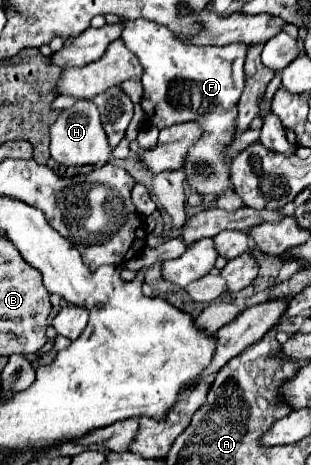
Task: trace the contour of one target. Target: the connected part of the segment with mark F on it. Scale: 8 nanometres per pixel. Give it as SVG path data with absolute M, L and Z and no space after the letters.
M127 20L125 22L125 30L121 34L125 46L139 58L139 62L143 64L145 72L143 72L143 98L141 98L141 108L145 110L145 116L149 120L149 124L157 126L157 128L167 128L179 122L189 122L195 120L201 124L201 128L205 130L201 142L195 144L195 148L191 150L191 188L203 196L219 196L225 190L233 188L229 182L229 164L225 164L227 160L227 150L229 144L233 140L231 132L233 132L233 124L235 124L235 116L237 116L237 100L243 92L243 64L245 64L245 56L247 56L247 46L245 44L227 44L227 46L195 46L189 42L179 40L171 30L167 30L165 26L159 26L155 22L147 22L147 20Z

